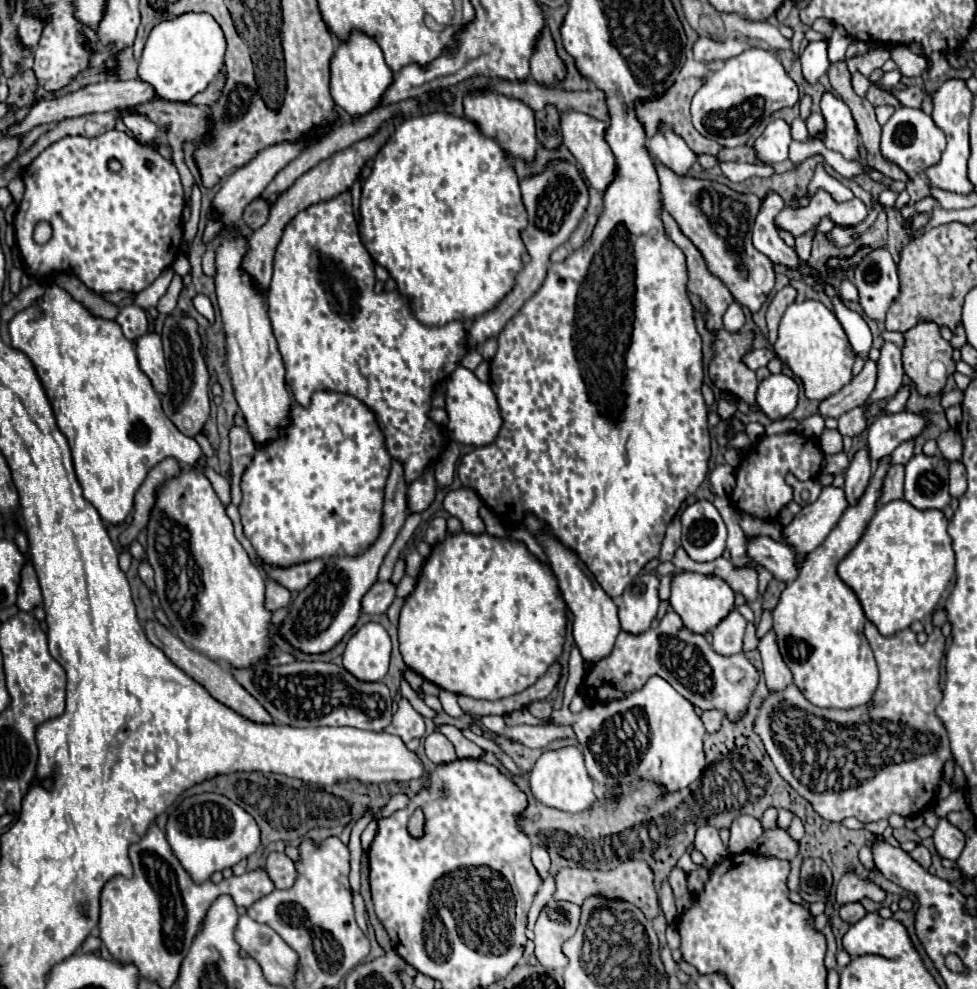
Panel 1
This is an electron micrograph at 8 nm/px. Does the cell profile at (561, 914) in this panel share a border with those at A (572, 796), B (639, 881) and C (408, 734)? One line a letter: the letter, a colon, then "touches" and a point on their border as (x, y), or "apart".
A: apart
B: touches (568, 901)
C: apart

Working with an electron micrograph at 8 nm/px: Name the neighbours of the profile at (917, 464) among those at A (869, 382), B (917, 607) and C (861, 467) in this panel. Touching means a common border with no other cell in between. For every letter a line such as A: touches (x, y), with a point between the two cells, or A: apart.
A: apart
B: touches (920, 510)
C: apart

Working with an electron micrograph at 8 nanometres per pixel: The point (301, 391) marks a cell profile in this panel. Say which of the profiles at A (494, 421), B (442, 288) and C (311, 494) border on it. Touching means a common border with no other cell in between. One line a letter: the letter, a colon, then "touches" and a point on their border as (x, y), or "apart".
A: touches (452, 374)
B: touches (421, 321)
C: touches (362, 403)

